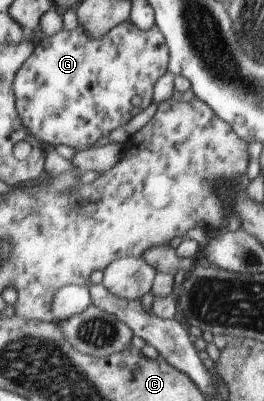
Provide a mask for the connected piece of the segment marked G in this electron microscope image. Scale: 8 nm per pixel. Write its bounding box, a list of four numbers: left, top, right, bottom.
[16,21,167,151]

